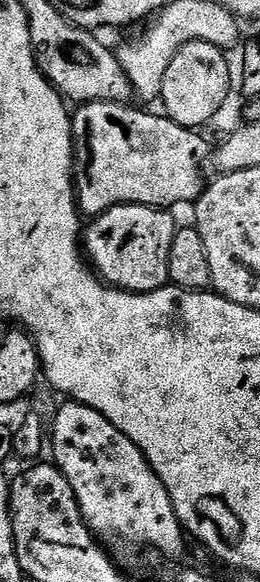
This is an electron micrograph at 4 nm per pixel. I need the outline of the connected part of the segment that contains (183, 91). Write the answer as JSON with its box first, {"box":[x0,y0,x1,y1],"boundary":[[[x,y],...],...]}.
{"box":[160,42,230,130],"boundary":[[[188,42],[172,58],[172,66],[168,66],[168,71],[164,73],[162,83],[162,94],[160,104],[163,104],[165,115],[185,128],[195,130],[205,129],[205,124],[217,114],[222,108],[222,103],[226,100],[226,95],[230,92],[230,64],[226,61],[227,53],[221,48],[212,46],[208,42]]]}

